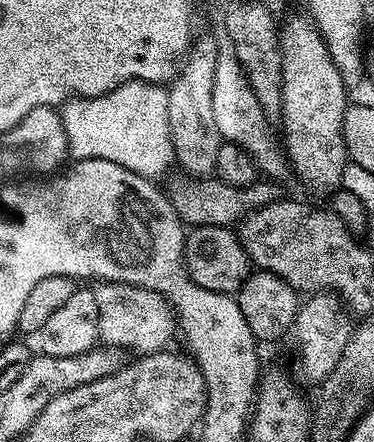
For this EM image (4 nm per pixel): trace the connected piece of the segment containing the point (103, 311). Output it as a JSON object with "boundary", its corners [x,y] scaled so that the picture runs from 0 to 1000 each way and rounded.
{"boundary":[[[281,636],[254,647],[262,676],[262,749],[267,771],[302,792],[345,790],[353,803],[425,799],[460,778],[460,753],[473,751],[457,690],[412,658],[374,645],[329,645],[313,636]]]}

